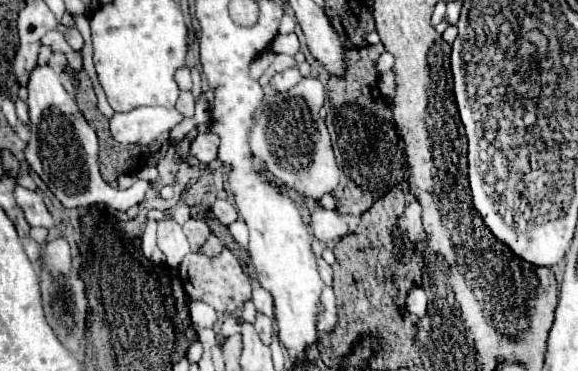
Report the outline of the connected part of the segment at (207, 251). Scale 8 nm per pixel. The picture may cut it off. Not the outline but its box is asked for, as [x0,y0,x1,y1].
[200,234,224,256]

